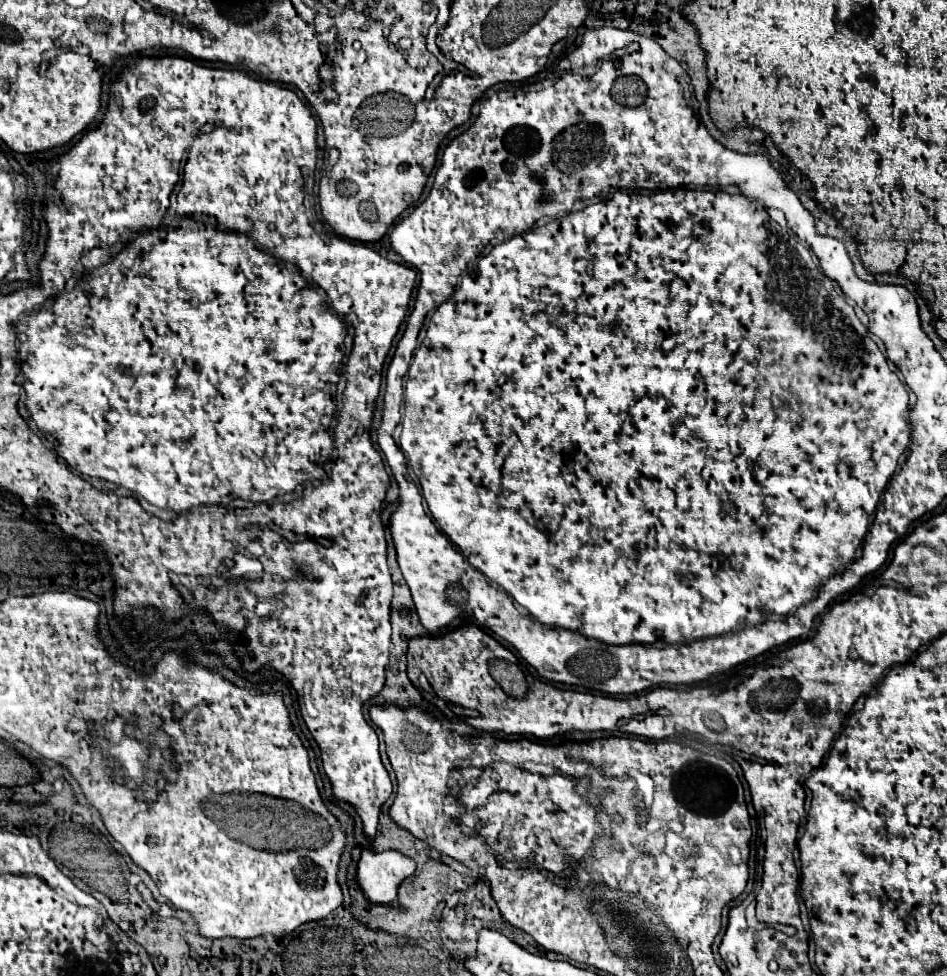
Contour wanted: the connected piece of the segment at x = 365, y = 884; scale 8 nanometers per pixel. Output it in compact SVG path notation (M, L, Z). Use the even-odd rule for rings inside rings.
M363 850L357 862L357 886L371 904L399 906L397 890L401 882L415 872L417 864L395 850Z

